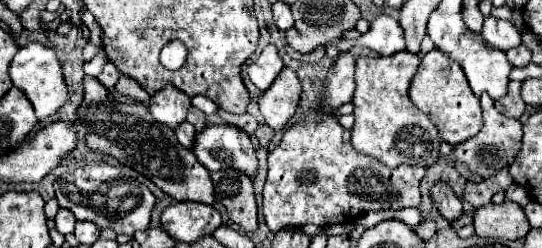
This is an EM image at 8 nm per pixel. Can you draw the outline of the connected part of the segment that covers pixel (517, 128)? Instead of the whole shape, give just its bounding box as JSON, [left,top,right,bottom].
[455,94,523,178]

